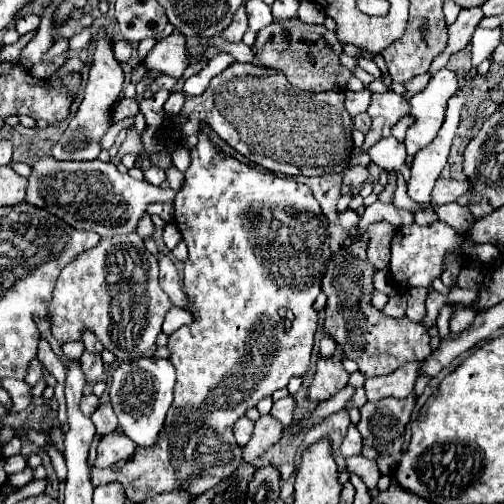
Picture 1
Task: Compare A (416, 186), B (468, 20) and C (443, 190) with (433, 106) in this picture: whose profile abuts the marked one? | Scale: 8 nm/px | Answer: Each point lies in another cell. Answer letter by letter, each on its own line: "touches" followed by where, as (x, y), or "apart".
A: touches (438, 127)
B: touches (438, 70)
C: apart

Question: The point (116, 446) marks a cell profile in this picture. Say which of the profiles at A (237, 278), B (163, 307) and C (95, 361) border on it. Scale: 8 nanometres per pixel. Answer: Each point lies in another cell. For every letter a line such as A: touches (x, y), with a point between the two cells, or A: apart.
A: touches (103, 467)
B: apart
C: apart

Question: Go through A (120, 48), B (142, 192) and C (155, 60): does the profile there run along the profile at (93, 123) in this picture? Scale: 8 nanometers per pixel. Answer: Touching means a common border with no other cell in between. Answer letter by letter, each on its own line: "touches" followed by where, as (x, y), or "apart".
A: touches (115, 56)
B: touches (73, 159)
C: apart

